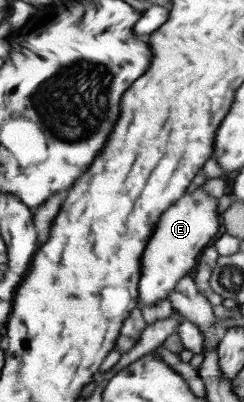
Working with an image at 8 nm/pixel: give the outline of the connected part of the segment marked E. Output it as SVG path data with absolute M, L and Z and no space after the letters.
M200 186L192 192L186 192L159 219L158 226L142 258L142 280L140 281L140 301L142 305L154 307L163 298L175 290L179 280L194 273L203 250L210 246L213 238L219 234L219 200L209 196Z

